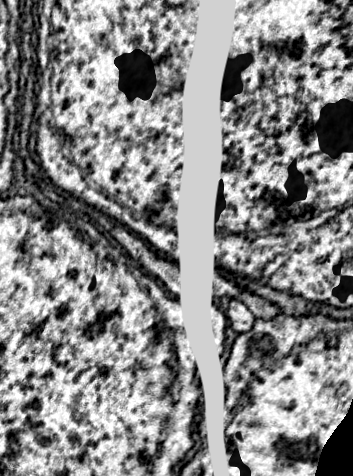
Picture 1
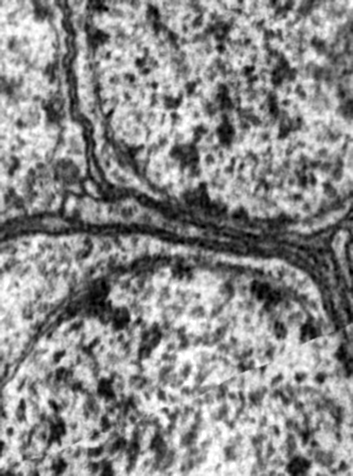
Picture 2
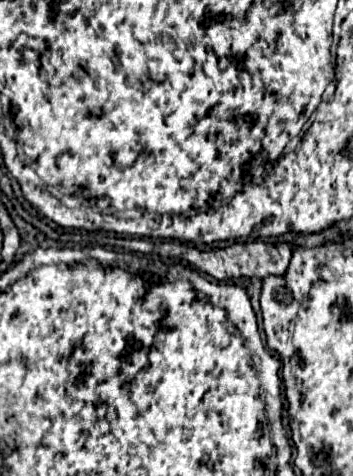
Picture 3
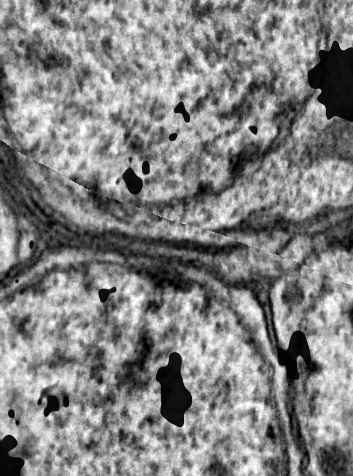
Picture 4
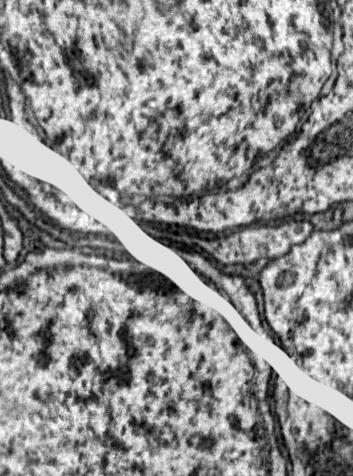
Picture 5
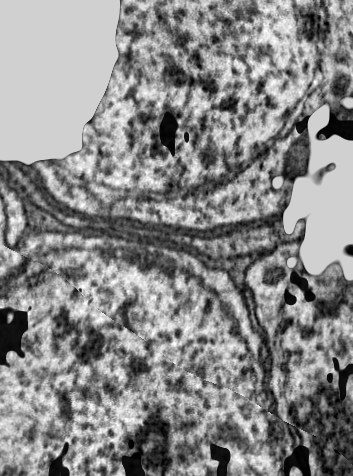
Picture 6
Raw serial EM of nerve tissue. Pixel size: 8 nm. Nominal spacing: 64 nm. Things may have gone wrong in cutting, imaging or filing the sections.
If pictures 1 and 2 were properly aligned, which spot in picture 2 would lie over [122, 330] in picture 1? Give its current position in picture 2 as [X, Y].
[168, 143]

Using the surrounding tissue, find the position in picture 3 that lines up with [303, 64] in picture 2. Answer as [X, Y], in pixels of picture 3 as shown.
[55, 426]

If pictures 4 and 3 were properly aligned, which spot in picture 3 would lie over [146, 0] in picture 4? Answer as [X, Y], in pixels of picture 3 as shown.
[157, 6]

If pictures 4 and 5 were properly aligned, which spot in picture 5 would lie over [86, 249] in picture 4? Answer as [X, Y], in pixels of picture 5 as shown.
[69, 253]

